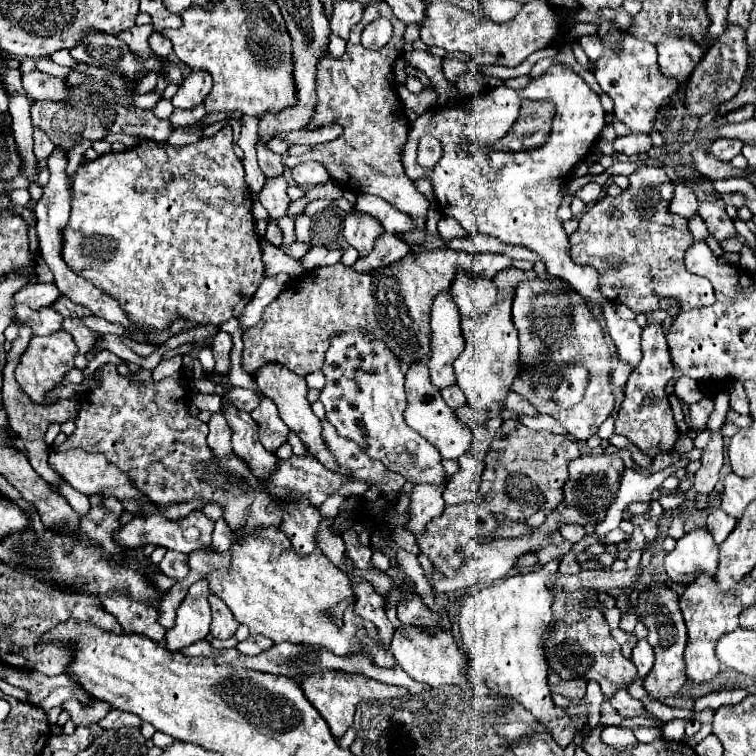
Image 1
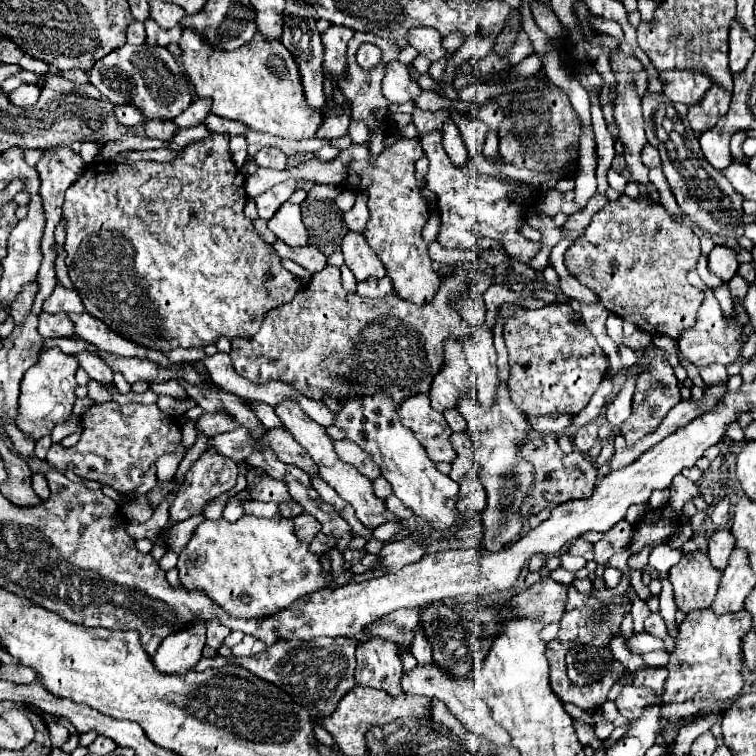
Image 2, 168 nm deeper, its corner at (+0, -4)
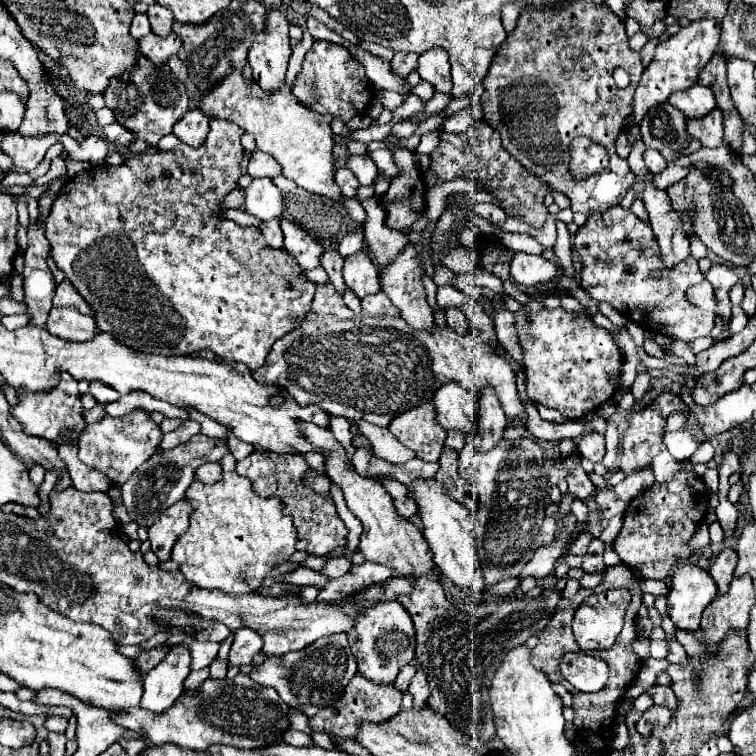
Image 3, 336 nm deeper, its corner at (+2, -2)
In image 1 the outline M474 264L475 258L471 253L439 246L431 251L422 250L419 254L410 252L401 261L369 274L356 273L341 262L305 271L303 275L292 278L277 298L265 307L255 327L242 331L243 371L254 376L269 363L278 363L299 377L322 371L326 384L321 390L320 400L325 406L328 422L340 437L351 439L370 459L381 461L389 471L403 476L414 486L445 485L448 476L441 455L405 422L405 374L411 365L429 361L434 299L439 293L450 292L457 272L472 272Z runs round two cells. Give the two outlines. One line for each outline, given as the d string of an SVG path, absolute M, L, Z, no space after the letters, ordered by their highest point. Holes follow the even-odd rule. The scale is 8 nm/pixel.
M443 246L438 248L433 248L430 250L422 250L419 254L414 254L412 252L408 253L401 261L397 261L389 265L378 269L378 271L371 272L369 274L359 274L352 269L352 267L346 267L343 263L335 263L335 265L328 265L323 267L318 267L310 272L304 272L303 275L292 278L286 285L283 291L277 295L277 298L265 307L263 310L261 320L255 325L255 327L250 327L246 331L242 331L241 339L243 340L243 349L241 354L241 365L243 371L249 373L249 375L254 376L261 367L269 365L269 363L278 363L279 366L286 367L288 371L293 374L299 375L299 377L307 377L308 375L322 371L322 367L325 360L326 351L328 351L330 346L330 339L337 335L342 335L346 332L351 331L361 331L365 336L373 336L373 338L380 339L382 343L385 343L389 351L394 352L399 359L401 364L402 374L406 374L409 367L413 364L426 364L429 361L431 353L431 337L432 329L430 326L431 321L431 311L434 299L437 298L439 293L450 292L450 289L454 283L454 276L457 275L459 271L469 271L472 272L475 264L474 255L463 250L453 250Z
M361 331L334 336L330 339L330 346L325 354L322 374L325 376L326 384L321 390L320 400L325 406L328 422L335 427L340 437L351 439L370 459L381 461L389 471L403 476L414 486L445 485L448 482L441 455L405 422L404 412L407 407L405 374L401 372L399 359L394 352L389 351L385 343L373 336L365 336Z

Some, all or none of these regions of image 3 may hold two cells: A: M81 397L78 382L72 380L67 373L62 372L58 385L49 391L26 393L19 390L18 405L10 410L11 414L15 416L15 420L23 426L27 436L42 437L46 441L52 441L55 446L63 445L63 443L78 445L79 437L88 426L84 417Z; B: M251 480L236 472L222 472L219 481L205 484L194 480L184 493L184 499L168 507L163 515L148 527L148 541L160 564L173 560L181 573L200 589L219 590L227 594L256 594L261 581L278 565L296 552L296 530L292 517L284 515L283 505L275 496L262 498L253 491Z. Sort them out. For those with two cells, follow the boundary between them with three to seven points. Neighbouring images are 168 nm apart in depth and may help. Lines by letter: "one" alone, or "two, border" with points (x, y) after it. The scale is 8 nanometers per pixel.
A: one
B: two, border (185, 499), (191, 508), (188, 514), (189, 523), (174, 542), (170, 559)

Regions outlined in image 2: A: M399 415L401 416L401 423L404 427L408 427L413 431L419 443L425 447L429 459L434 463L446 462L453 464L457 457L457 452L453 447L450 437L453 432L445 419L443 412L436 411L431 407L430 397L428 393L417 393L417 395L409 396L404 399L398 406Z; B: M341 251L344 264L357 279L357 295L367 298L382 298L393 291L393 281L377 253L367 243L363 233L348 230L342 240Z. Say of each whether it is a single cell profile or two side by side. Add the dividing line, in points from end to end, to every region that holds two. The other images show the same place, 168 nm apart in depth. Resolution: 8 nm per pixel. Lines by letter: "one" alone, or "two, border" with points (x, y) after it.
A: one
B: two, border (385, 275), (380, 278), (370, 276), (357, 281)

